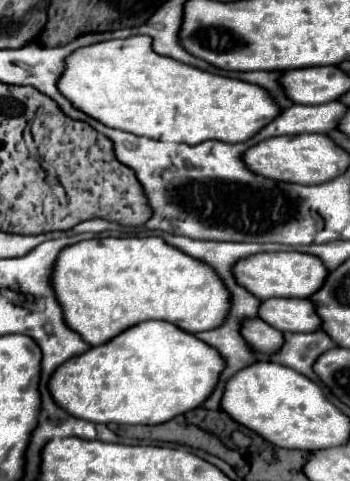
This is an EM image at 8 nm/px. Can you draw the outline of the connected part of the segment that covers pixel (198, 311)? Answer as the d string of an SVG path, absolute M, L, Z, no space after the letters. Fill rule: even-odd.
M156 236L94 238L66 246L58 254L58 260L52 268L52 288L64 312L66 326L80 334L80 338L84 338L90 346L104 344L126 328L144 320L164 320L190 334L212 330L222 324L230 308L230 294L222 286L216 272L208 268L208 264L202 264L200 260L194 260L176 248L170 248L162 238Z

